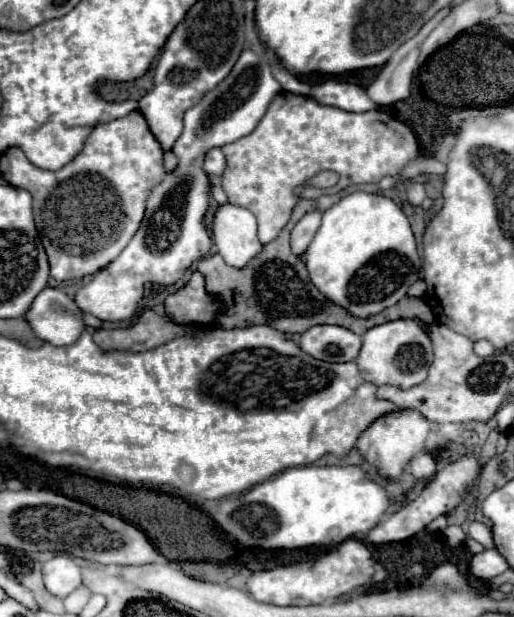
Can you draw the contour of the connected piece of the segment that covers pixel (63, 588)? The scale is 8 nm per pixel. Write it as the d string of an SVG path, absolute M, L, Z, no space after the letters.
M66 552L54 554L52 560L44 562L42 574L44 574L46 590L56 598L66 598L82 584L80 568L78 568L74 556L66 554Z

